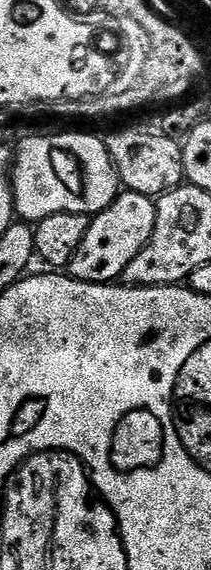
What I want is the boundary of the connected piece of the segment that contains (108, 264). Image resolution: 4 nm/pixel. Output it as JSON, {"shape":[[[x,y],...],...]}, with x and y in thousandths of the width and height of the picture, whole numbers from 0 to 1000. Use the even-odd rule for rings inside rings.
{"shape":[[[588,332],[479,374],[445,377],[422,393],[422,407],[403,407],[403,421],[365,442],[346,442],[346,456],[327,468],[332,486],[389,495],[540,496],[578,489],[592,470],[630,456],[649,456],[649,442],[706,428],[706,414],[725,414],[725,393],[744,393],[739,349],[687,344],[668,337]]]}

